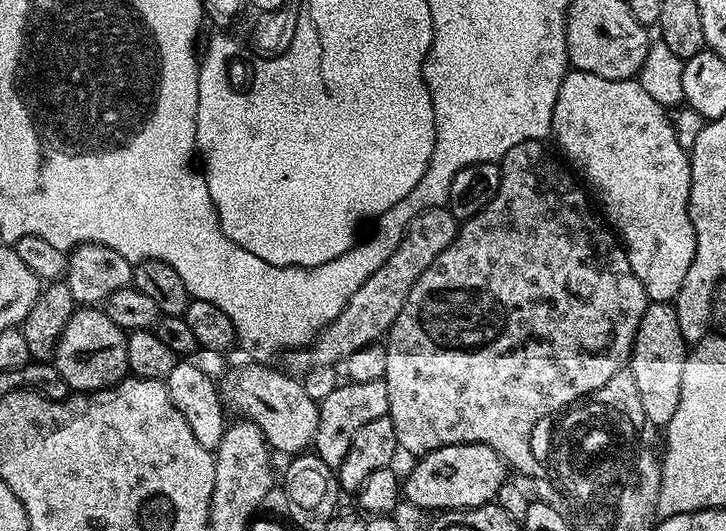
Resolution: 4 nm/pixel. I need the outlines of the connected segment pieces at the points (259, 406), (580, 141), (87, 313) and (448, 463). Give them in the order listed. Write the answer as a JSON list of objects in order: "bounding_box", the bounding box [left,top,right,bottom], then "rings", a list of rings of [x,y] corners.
[{"bounding_box":[218,362,320,458],"rings":[[[248,362],[245,368],[226,373],[224,381],[221,379],[218,384],[220,398],[231,411],[233,408],[240,412],[236,414],[243,414],[257,424],[277,453],[285,452],[288,458],[307,453],[316,442],[320,405],[306,394],[299,379],[294,380],[268,367],[272,366],[264,362]]]},{"bounding_box":[551,70,696,302],"rings":[[[575,70],[567,72],[562,86],[558,86],[552,115],[551,135],[556,136],[557,146],[564,151],[563,159],[575,169],[581,181],[592,183],[595,203],[608,211],[607,223],[628,256],[630,270],[634,270],[652,302],[675,301],[682,278],[686,278],[686,270],[690,270],[690,262],[694,262],[696,245],[694,226],[688,213],[688,152],[679,145],[673,121],[673,117],[650,98],[635,79],[611,80]]]},{"bounding_box":[56,307,129,393],"rings":[[[77,307],[70,322],[66,322],[62,338],[56,347],[56,369],[62,374],[62,378],[66,378],[69,389],[77,393],[113,388],[119,380],[129,375],[127,341],[125,329],[118,327],[99,307]]]},{"bounding_box":[402,444,506,510],"rings":[[[455,444],[442,446],[419,457],[402,480],[402,496],[416,508],[459,510],[477,508],[495,501],[498,490],[506,482],[506,464],[490,446]]]}]

